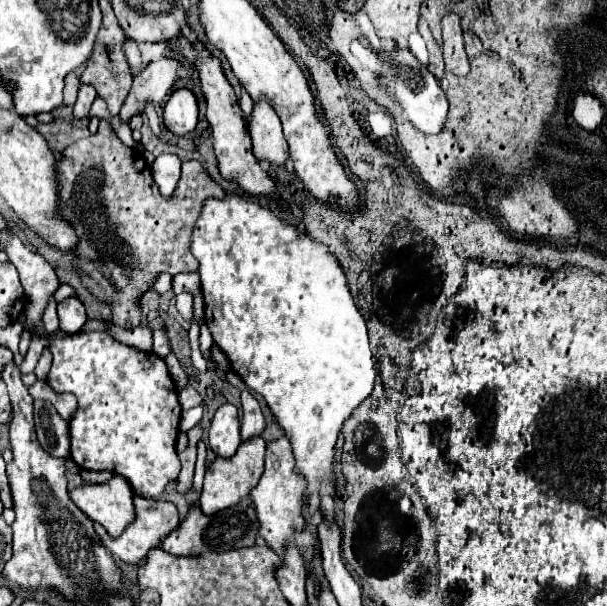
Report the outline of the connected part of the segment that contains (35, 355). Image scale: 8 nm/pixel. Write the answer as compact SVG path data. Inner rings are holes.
M31 338L31 346L29 346L29 352L27 352L27 356L25 356L25 360L23 360L23 364L19 366L19 370L21 370L21 374L31 374L33 370L35 370L35 366L37 366L37 362L39 362L39 358L41 358L41 352L43 352L43 348L45 348L45 340L39 340L39 338Z

